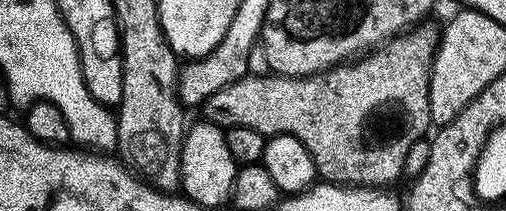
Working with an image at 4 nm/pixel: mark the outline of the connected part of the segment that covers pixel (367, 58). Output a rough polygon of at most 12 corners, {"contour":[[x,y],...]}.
{"contour":[[438,23],[202,104],[296,136],[326,183],[391,186],[432,127]]}

